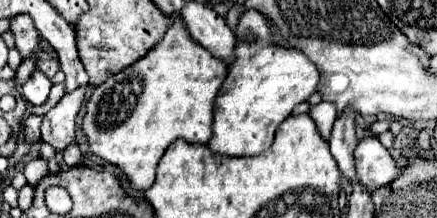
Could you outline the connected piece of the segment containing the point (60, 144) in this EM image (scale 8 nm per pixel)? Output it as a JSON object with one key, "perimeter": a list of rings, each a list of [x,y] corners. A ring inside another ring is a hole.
{"perimeter":[[[86,86],[76,88],[72,92],[66,92],[60,102],[44,114],[42,120],[42,140],[48,142],[56,150],[56,160],[63,161],[63,152],[72,140],[74,140],[74,124],[78,110],[86,98]]]}

